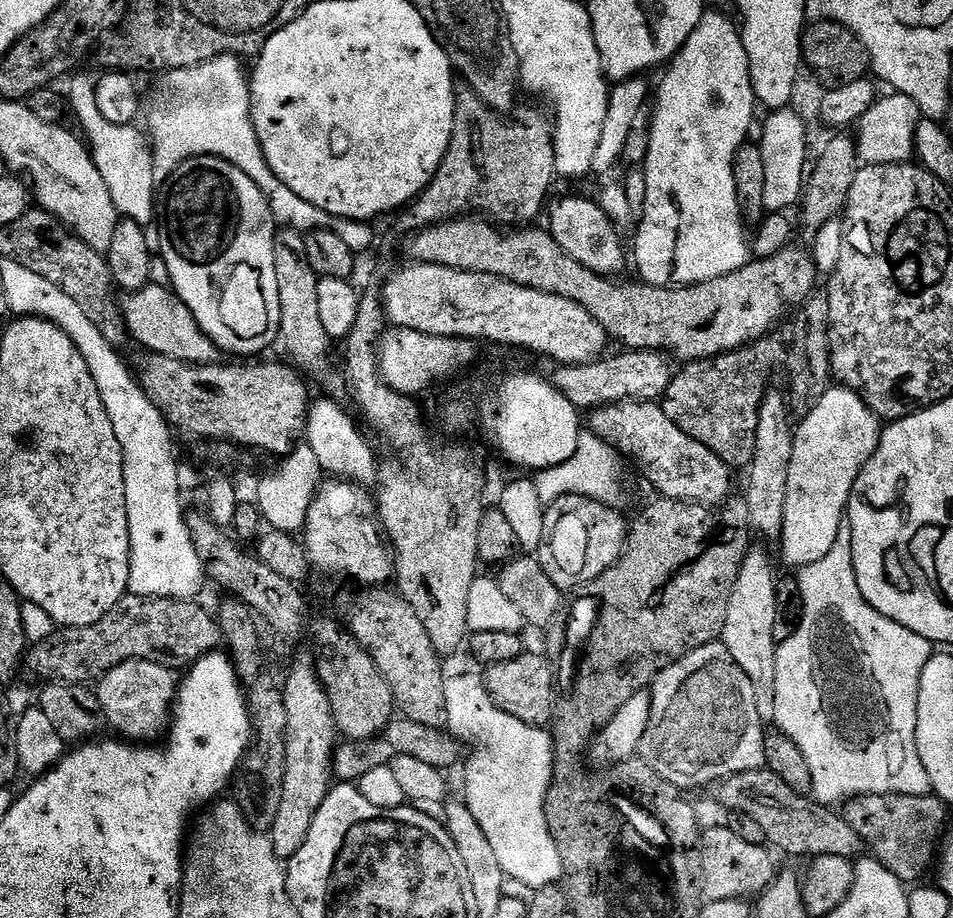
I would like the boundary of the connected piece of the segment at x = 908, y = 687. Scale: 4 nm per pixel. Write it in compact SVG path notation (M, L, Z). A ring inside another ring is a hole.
M845 526L838 530L838 538L834 547L826 554L826 558L818 558L810 566L799 569L798 579L802 586L802 618L798 630L792 637L776 649L776 681L774 682L774 706L772 716L776 720L775 727L796 743L802 758L806 758L806 766L810 766L812 775L812 791L817 804L836 806L836 803L847 801L858 796L927 796L932 792L932 783L926 774L926 766L922 766L922 758L918 758L916 745L916 727L918 726L918 686L920 675L934 655L934 646L926 638L914 634L914 630L906 630L906 626L898 626L890 618L878 614L874 606L862 598L862 590L858 590L858 582L854 574L854 558L852 557L852 530Z

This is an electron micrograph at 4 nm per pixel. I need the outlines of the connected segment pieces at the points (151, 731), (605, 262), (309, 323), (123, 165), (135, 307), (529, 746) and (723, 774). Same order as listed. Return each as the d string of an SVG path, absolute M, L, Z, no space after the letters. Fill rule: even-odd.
M145 660L122 662L111 668L97 681L94 690L107 725L130 742L154 742L158 736L163 737L171 723L178 695L178 682L174 676L175 673L164 665Z
M564 196L561 200L554 200L546 208L546 220L548 216L546 228L552 233L552 240L558 242L558 246L562 250L566 250L566 254L570 254L570 258L574 258L574 262L582 262L582 266L594 270L600 276L612 278L615 277L615 272L622 271L624 268L624 244L616 234L618 232L617 225L612 223L612 219L605 214L599 203L595 199L582 200L578 196Z
M284 228L276 233L274 271L278 274L279 339L282 344L284 340L284 348L292 355L291 363L297 369L303 370L309 377L317 376L329 397L340 398L344 392L344 384L346 388L346 376L343 371L335 372L328 361L334 341L326 334L326 326L322 326L322 318L318 314L318 286L321 277L316 275L314 266L310 266L310 258L306 258L304 237L305 233L296 232L292 228Z
M74 76L71 77L72 85L69 86L68 92L66 91L66 100L70 105L71 113L73 110L76 114L76 120L80 123L81 128L79 131L92 153L92 161L98 166L98 174L102 174L102 182L106 182L106 186L110 190L110 198L114 202L117 213L125 220L132 220L135 224L148 226L151 220L153 223L154 213L158 208L158 185L154 178L154 162L152 161L152 146L149 137L145 133L143 136L132 124L111 123L102 115L100 107L97 105L95 97L97 81L93 77Z
M149 283L142 290L129 292L122 300L122 315L128 335L141 344L141 349L157 352L170 360L181 360L187 364L215 364L222 353L216 343L198 326L194 314L178 298L171 287Z
M456 676L444 685L447 731L457 740L480 740L468 760L468 785L463 803L478 818L482 834L494 849L498 863L509 881L517 880L528 890L551 888L564 876L550 826L546 822L546 798L556 770L553 733L535 728L502 709L488 695L488 685L476 676Z
M723 643L707 644L661 667L650 685L650 695L650 720L642 734L638 756L666 782L681 790L704 788L707 784L719 785L721 780L739 772L765 767L766 728L760 725L762 717L756 709L754 686L750 686L750 678L742 674L742 666L730 658L730 650L726 650Z

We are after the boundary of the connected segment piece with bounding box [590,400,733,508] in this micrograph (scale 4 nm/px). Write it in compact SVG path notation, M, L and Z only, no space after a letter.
M619 400L617 404L605 404L595 409L591 416L590 430L593 434L625 457L633 456L645 478L660 491L657 493L663 499L700 504L703 508L715 508L729 499L733 473L728 464L722 462L714 450L678 430L678 426L666 418L659 403Z

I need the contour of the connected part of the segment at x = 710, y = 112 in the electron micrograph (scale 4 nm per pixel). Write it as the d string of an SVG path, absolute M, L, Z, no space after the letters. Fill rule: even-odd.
M720 10L705 11L704 17L698 22L694 34L690 34L687 42L680 47L680 51L672 57L667 65L668 73L664 76L664 81L660 84L660 89L655 89L656 109L651 109L652 126L648 130L648 145L650 151L642 161L643 170L648 179L648 193L644 213L639 217L640 233L636 236L636 268L640 271L639 279L646 284L652 284L655 288L670 288L673 286L683 286L686 284L701 284L710 282L714 278L722 278L726 274L734 274L750 260L750 244L744 240L745 221L740 214L740 206L736 202L736 173L732 171L732 163L736 157L736 151L749 139L748 131L752 128L752 115L758 109L758 101L752 89L752 79L750 78L750 66L746 58L746 46L744 37L738 31L738 24Z

